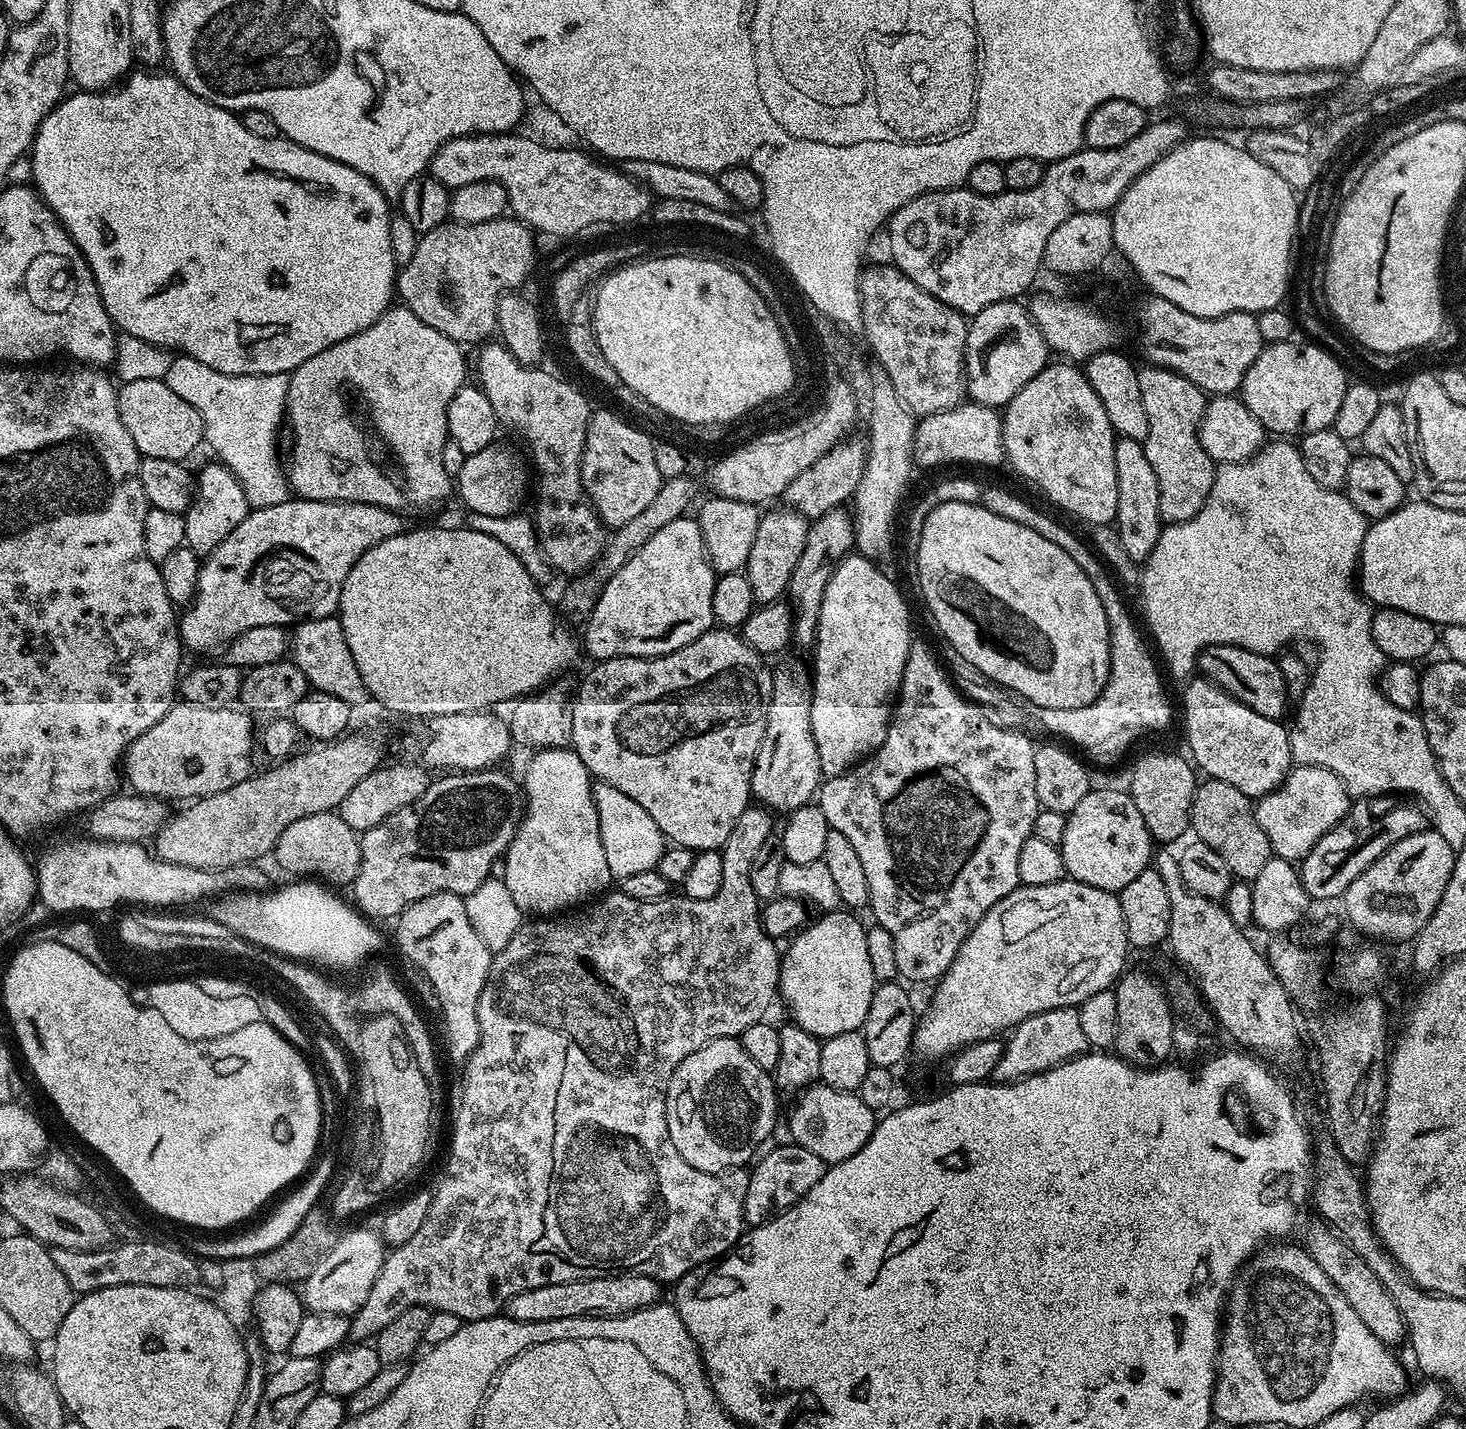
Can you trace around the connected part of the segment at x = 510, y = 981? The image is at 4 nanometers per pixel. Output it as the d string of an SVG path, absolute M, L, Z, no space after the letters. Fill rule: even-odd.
M749 806L742 814L742 818L738 818L738 822L734 822L734 830L730 830L730 838L726 838L723 848L719 849L720 857L722 858L722 886L718 886L718 894L714 894L714 898L689 900L683 894L677 894L677 896L669 894L658 902L638 902L638 898L626 898L624 892L616 890L613 891L613 896L605 895L603 898L589 903L583 910L576 910L571 914L561 915L559 918L536 918L531 922L521 923L520 928L514 934L514 938L510 938L510 942L506 942L506 946L502 951L493 955L490 974L486 978L486 986L482 986L482 994L478 998L478 1030L480 1031L480 1041L478 1042L478 1046L468 1055L467 1060L463 1061L462 1064L462 1068L464 1068L464 1085L460 1088L460 1109L457 1110L456 1121L452 1124L452 1149L448 1152L448 1173L441 1178L440 1185L434 1188L430 1210L426 1214L426 1222L422 1222L422 1226L415 1232L414 1238L410 1238L410 1242L402 1242L402 1246L392 1248L385 1255L382 1262L382 1270L378 1270L378 1278L374 1278L374 1286L370 1286L370 1294L366 1298L366 1302L362 1302L360 1309L351 1317L352 1325L348 1334L353 1341L371 1341L383 1328L390 1326L390 1322L394 1322L394 1318L398 1318L403 1312L411 1308L427 1308L432 1312L458 1314L458 1318L462 1322L471 1322L497 1315L507 1305L508 1300L514 1298L514 1294L522 1294L522 1290L538 1290L538 1286L554 1286L558 1282L574 1282L575 1280L585 1280L586 1278L602 1278L603 1276L613 1275L648 1276L652 1280L661 1282L669 1280L669 1282L675 1282L681 1280L687 1272L694 1270L698 1266L719 1261L725 1252L730 1252L736 1247L736 1243L739 1242L746 1228L744 1222L744 1203L746 1202L749 1169L747 1167L733 1168L730 1172L721 1173L694 1170L694 1166L690 1166L690 1162L686 1162L686 1158L682 1158L682 1154L678 1154L678 1149L674 1146L674 1142L670 1142L670 1130L666 1122L666 1098L668 1097L668 1083L674 1074L674 1070L678 1070L682 1058L690 1058L690 1054L694 1054L694 1050L706 1046L711 1040L726 1038L727 1036L739 1038L747 1028L761 1023L767 1017L764 1015L771 1010L772 999L774 1001L777 999L780 987L780 961L782 959L782 952L779 947L776 949L777 941L773 937L768 936L762 926L762 922L760 921L762 902L754 894L754 886L750 886L750 866L754 863L754 857L757 856L758 849L762 847L762 842L766 842L768 837L773 835L772 819L774 819L774 816L769 809L763 806ZM612 1148L614 1148L614 1154L620 1154L620 1158L622 1158L622 1150L624 1150L626 1160L608 1160L606 1154ZM604 1162L606 1164L608 1162L616 1164L616 1170L614 1172L602 1170L602 1166L598 1166L598 1164L604 1164Z

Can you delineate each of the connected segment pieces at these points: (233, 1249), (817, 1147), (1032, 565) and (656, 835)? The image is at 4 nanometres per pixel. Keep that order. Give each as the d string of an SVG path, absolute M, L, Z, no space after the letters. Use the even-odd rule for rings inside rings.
M323 1155L321 1161L317 1161L317 1164L313 1167L313 1174L311 1174L298 1186L292 1194L287 1193L282 1199L284 1199L274 1210L274 1212L260 1225L240 1234L234 1236L228 1236L226 1238L208 1238L209 1235L200 1235L195 1231L185 1231L184 1241L182 1246L185 1251L189 1251L192 1255L209 1260L228 1260L238 1258L253 1259L255 1256L262 1255L266 1251L280 1246L284 1240L288 1240L292 1234L294 1234L296 1228L300 1226L304 1216L310 1212L320 1202L319 1198L324 1190L328 1188L330 1184L330 1166L334 1163L330 1157Z
M823 1082L805 1088L795 1097L796 1105L788 1116L788 1132L795 1143L818 1154L825 1165L831 1166L849 1160L874 1134L878 1123L877 1113L855 1092L836 1092Z
M961 500L942 502L937 508L930 510L929 517L922 526L921 541L918 542L916 576L920 579L920 592L928 603L928 612L934 623L940 627L945 636L947 647L953 648L971 665L978 668L981 674L1001 689L1015 693L1020 700L1039 708L1050 710L1074 710L1087 704L1093 704L1100 697L1110 674L1110 626L1106 622L1106 610L1102 606L1102 598L1098 598L1098 590L1094 590L1094 582L1086 578L1082 566L1062 550L1062 546L1054 546L1050 538L1042 538L1038 530L1030 530L1030 526L1022 526L1010 518L1002 518L980 504L971 504Z
M597 783L592 789L592 797L598 810L602 850L606 850L606 866L610 866L612 877L623 878L655 868L658 858L662 858L666 841L658 826L654 826L654 818L650 818L634 798L626 798L622 790L614 790L609 784Z

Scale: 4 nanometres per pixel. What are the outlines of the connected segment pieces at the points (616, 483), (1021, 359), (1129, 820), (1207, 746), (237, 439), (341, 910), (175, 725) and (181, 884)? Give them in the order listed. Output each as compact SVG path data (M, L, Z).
M593 411L588 418L588 429L586 430L586 442L580 459L580 486L587 503L591 504L600 521L609 529L621 528L628 524L630 518L634 518L658 494L662 477L658 474L658 465L654 463L654 440L640 428L627 424L620 416L612 412Z
M1019 299L994 302L994 306L986 306L976 316L971 317L966 334L966 350L964 351L964 382L966 396L971 403L981 404L987 408L1003 409L1005 404L1050 363L1050 349L1044 341L1042 330L1032 320L1031 311L1020 305Z
M1100 788L1090 790L1074 810L1067 813L1066 832L1062 834L1059 850L1064 859L1065 873L1071 879L1098 886L1098 890L1120 893L1142 870L1150 867L1154 860L1154 841L1146 830L1146 822L1142 822L1142 814L1138 814L1138 806L1134 806L1131 795L1127 791L1119 792L1116 788Z
M1192 678L1185 684L1188 685L1184 688L1184 732L1188 735L1188 748L1192 751L1191 759L1195 767L1201 773L1204 771L1205 777L1230 782L1230 786L1242 790L1242 794L1250 798L1259 798L1273 792L1294 767L1289 729L1283 728L1285 725L1281 721L1254 714L1250 706L1238 702L1209 680Z
M177 355L166 370L164 384L186 398L204 423L204 440L216 451L215 459L225 464L238 478L252 508L265 508L289 499L288 477L282 460L276 457L276 439L280 427L286 424L288 406L288 376L285 374L258 374L239 376L221 374L202 366L198 358Z
M296 880L290 883L292 884L284 886L262 898L260 898L260 894L256 892L234 892L234 895L228 896L218 901L213 906L212 912L210 912L211 919L227 928L228 931L232 934L235 934L235 936L240 936L255 946L261 946L265 950L271 950L294 961L309 962L321 967L326 966L336 970L356 970L371 956L371 954L374 954L383 948L384 936L377 929L379 927L374 925L366 916L363 915L362 912L360 912L359 909L356 909L351 903L348 903L348 905L340 897L336 896L333 893L335 892L333 889L330 889L327 885L324 885L318 880Z
M185 700L173 704L166 717L139 735L124 753L122 772L131 786L129 789L137 795L158 797L166 802L184 799L191 802L202 796L230 790L230 786L253 775L252 751L258 748L258 732L252 729L253 717L243 710L236 710L232 706L198 706Z
M72 840L65 848L48 848L35 865L36 891L39 903L44 903L52 912L64 914L88 914L100 912L103 908L112 908L115 904L184 904L187 900L200 900L208 896L216 887L224 888L227 884L237 884L240 890L260 890L264 884L264 872L260 866L241 866L223 872L203 872L200 868L180 866L166 862L149 850L144 844L127 844L109 840Z

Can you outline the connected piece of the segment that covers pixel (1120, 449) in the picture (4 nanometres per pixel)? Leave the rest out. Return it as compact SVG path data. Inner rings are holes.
M1125 436L1114 446L1114 474L1118 474L1118 510L1114 527L1120 535L1126 554L1137 562L1147 560L1160 538L1162 521L1158 510L1158 477L1146 459L1143 443Z

